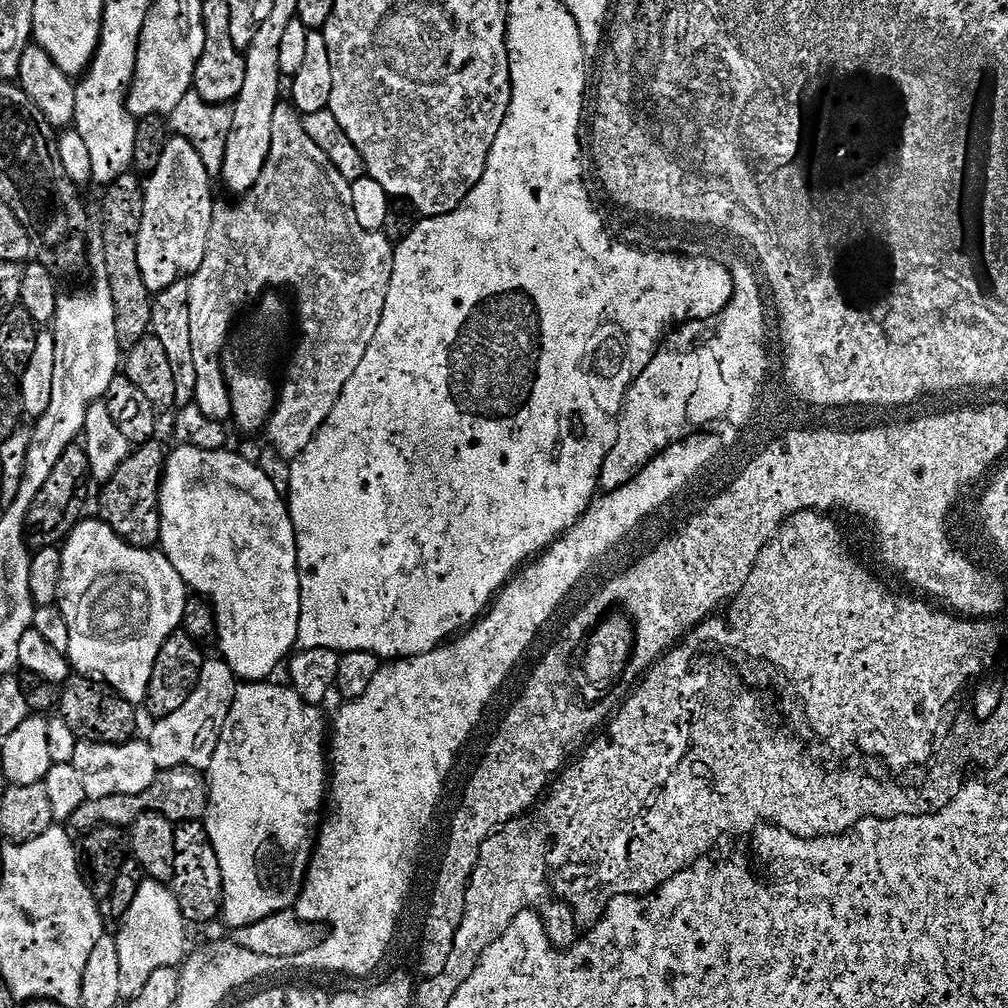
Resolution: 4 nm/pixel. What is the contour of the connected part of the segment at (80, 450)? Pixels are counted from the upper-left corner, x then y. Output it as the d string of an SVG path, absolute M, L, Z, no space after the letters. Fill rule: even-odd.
M77 442L66 446L66 454L62 454L62 458L58 458L58 466L54 466L54 470L50 470L50 479L46 481L46 486L42 486L38 498L34 500L30 508L28 543L33 549L39 550L63 545L64 541L68 539L68 535L74 531L85 515L84 503L88 500L88 482L90 483L92 479L90 458L87 457L85 445Z

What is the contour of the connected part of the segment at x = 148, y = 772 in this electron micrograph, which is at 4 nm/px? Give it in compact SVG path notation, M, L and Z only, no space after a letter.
M140 738L130 739L124 744L99 744L97 740L84 740L74 750L71 763L82 774L88 800L111 796L139 798L143 792L150 790L150 786L156 781L158 775L154 754L148 743Z

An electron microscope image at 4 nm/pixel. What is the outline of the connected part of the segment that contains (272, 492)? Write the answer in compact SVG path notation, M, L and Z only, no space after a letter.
M181 443L176 446L173 452L169 451L167 453L166 459L164 461L164 481L160 484L160 543L159 547L164 553L164 557L171 562L174 566L174 570L178 570L178 574L184 579L185 584L188 585L189 589L193 593L199 594L207 598L213 609L216 611L216 636L218 641L220 640L220 652L219 655L222 659L229 664L232 668L232 672L236 677L244 682L264 682L269 679L268 676L280 663L287 661L289 659L290 653L297 647L296 639L298 638L298 622L300 621L300 571L298 570L298 550L296 549L296 535L294 534L294 522L290 518L288 513L288 502L283 491L280 492L276 489L276 484L255 464L252 460L247 460L244 456L239 456L236 452L230 452L231 450L225 450L223 448L208 450L196 448L192 443Z

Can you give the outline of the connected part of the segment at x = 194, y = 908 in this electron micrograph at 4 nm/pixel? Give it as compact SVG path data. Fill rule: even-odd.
M189 822L179 825L174 834L174 870L176 879L174 891L185 921L192 924L208 924L212 919L221 915L224 906L224 883L222 882L222 866L218 866L218 854L214 854L214 846L208 837L208 831L204 829L203 823Z

